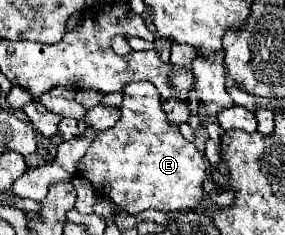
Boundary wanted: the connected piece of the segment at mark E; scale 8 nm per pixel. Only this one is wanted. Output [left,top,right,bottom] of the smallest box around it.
[77,82,205,214]

